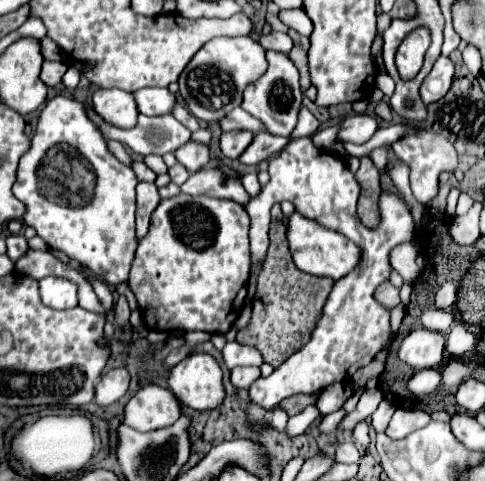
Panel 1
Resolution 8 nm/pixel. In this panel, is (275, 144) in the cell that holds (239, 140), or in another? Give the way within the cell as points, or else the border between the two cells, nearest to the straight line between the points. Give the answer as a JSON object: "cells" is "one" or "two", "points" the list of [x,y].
{"cells":"two","points":[[237,161],[240,159],[240,156],[250,147],[250,144],[252,143],[252,140],[254,139],[255,135]]}

